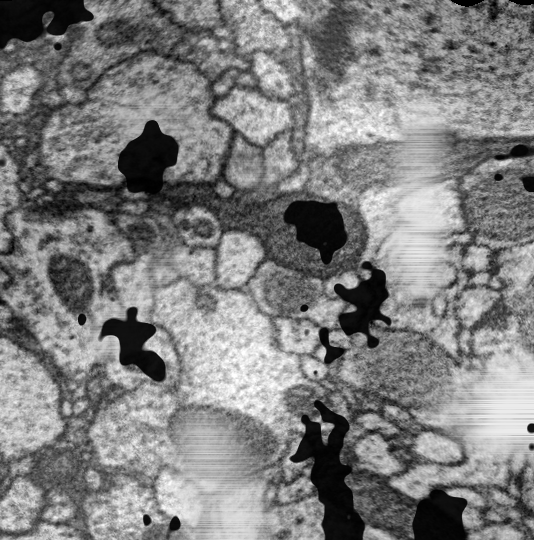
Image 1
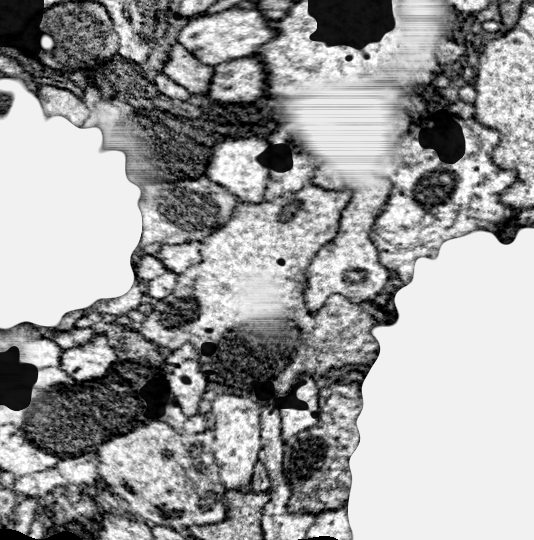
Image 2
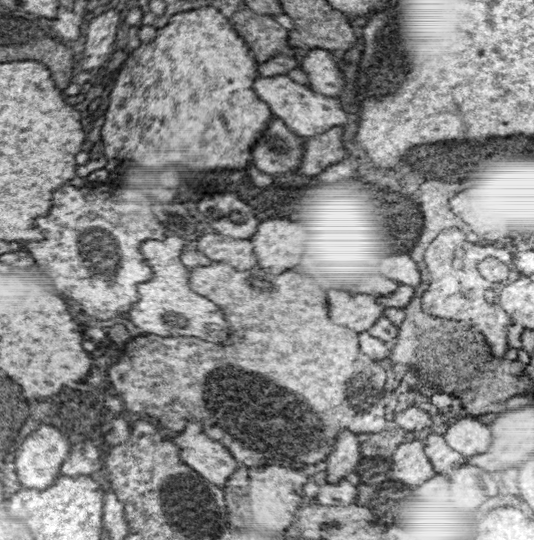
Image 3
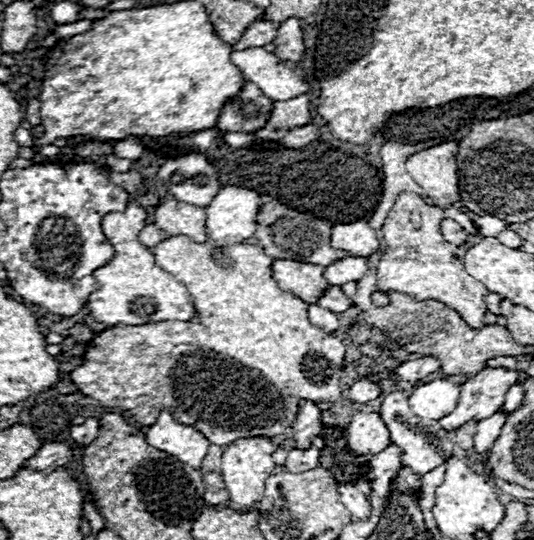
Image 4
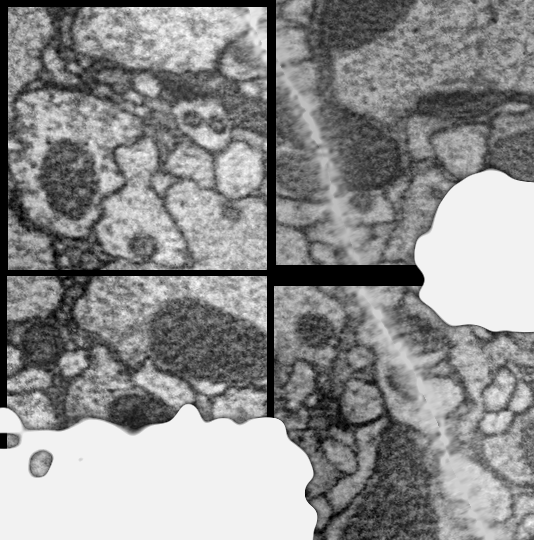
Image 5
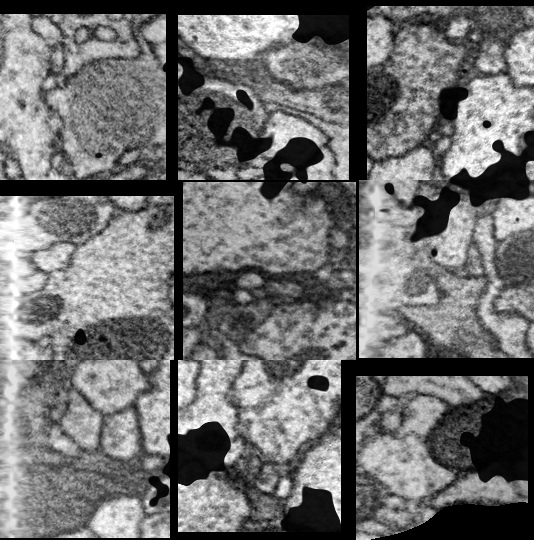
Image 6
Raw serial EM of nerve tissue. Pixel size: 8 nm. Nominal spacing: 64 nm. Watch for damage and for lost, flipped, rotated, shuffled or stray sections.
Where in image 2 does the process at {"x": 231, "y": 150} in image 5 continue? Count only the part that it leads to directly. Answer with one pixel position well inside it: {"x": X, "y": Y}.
{"x": 241, "y": 166}

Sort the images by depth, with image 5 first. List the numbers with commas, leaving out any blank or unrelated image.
5, 4, 3, 1, 6, 2

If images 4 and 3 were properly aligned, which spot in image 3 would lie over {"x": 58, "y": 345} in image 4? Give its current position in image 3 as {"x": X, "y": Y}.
{"x": 94, "y": 339}

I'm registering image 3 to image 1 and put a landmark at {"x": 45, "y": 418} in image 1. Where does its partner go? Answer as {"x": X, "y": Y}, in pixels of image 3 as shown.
{"x": 65, "y": 355}

